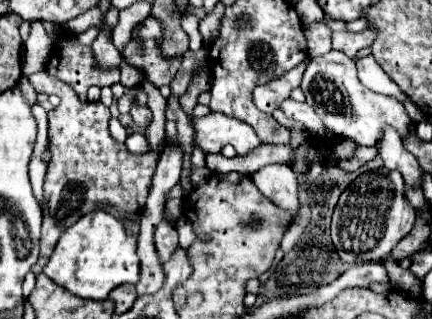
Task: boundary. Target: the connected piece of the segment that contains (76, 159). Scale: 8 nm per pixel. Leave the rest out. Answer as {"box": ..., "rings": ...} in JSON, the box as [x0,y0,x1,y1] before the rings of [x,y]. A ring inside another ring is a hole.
{"box":[28,69,164,275],"rings":[[[46,69],[28,77],[30,84],[37,93],[48,92],[58,95],[60,105],[48,113],[50,121],[50,163],[44,181],[44,223],[42,223],[42,239],[40,239],[40,261],[32,267],[38,275],[48,263],[58,237],[64,229],[74,225],[82,215],[104,209],[110,213],[138,213],[146,203],[146,195],[150,189],[152,173],[156,169],[158,153],[156,145],[164,139],[164,97],[160,91],[148,81],[142,79],[142,89],[148,95],[148,107],[152,111],[150,121],[150,147],[152,151],[146,155],[128,153],[126,145],[116,143],[108,131],[110,111],[100,101],[98,103],[82,103],[74,89],[64,81],[51,78]],[[100,203],[110,203],[108,207],[100,207]]]}

